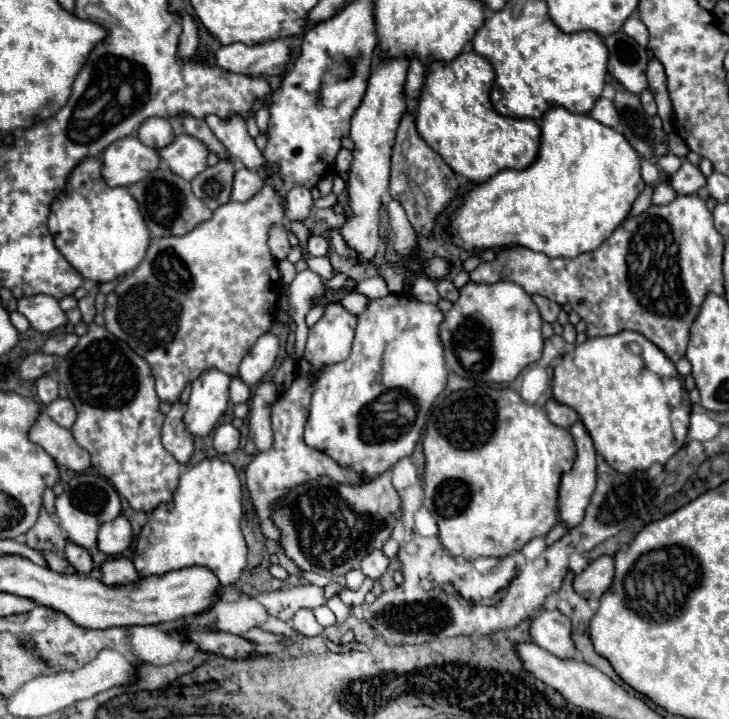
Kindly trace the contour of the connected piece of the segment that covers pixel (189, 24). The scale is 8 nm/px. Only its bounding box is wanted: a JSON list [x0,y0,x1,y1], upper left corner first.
[179,14,199,60]

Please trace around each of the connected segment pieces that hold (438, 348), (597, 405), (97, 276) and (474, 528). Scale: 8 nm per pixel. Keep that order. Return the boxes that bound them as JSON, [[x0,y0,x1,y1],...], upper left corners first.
[[299,294,449,482],[553,330,691,472],[47,156,151,284],[423,384,575,560]]

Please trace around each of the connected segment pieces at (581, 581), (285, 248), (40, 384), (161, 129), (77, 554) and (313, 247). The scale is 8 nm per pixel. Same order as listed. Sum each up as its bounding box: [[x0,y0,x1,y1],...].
[[573,556,615,600],[269,224,291,260],[35,376,59,406],[137,116,175,150],[65,542,93,574],[307,236,327,256]]

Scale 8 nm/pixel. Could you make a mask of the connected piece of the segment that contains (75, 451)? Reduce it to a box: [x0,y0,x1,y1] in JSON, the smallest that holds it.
[29,410,91,472]

